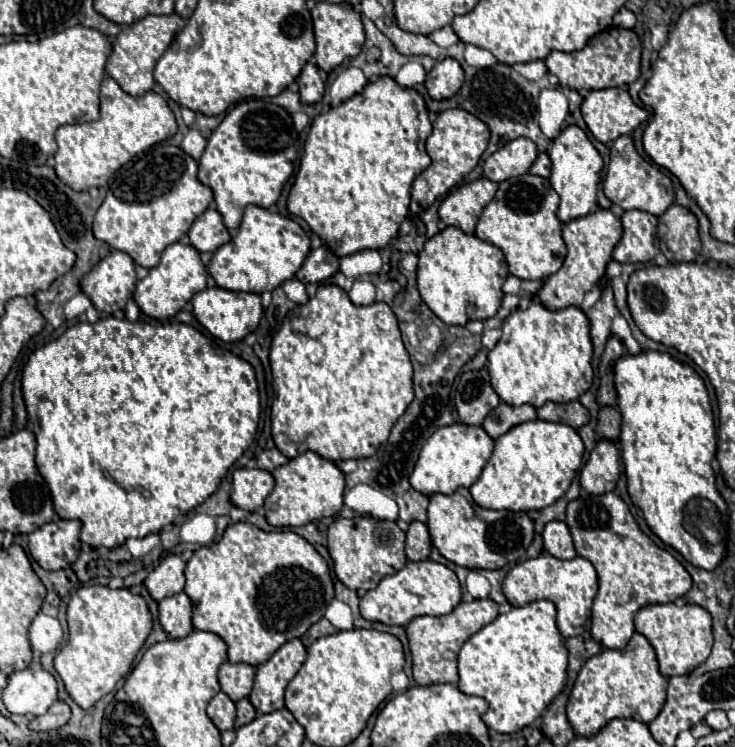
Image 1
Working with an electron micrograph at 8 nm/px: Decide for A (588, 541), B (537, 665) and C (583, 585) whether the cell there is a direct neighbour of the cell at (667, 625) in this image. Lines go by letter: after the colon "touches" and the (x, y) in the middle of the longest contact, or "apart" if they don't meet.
A: touches (648, 605)
B: apart
C: apart

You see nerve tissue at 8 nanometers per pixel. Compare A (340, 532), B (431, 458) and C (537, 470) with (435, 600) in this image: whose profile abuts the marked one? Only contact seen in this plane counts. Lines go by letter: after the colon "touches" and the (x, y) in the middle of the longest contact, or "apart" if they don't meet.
A: touches (387, 575)
B: apart
C: apart

